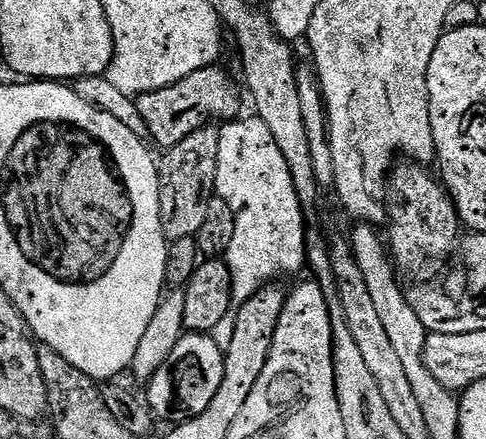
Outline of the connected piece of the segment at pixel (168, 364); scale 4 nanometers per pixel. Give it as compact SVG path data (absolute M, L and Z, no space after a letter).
M186 332L175 343L175 351L159 367L155 376L147 382L149 397L147 404L158 418L166 417L169 423L180 423L199 415L199 411L211 403L219 383L223 383L223 363L225 355L208 333Z

